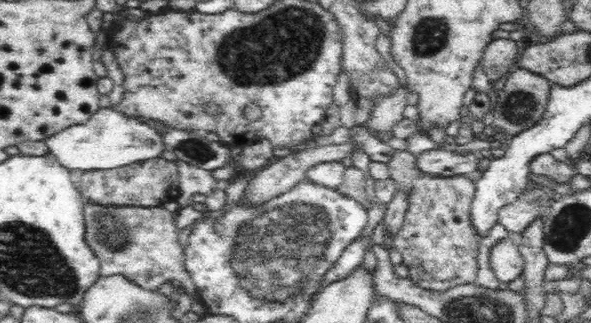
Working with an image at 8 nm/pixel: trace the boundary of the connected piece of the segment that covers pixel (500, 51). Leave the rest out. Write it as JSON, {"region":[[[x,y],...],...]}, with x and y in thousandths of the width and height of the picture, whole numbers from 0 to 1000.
{"region":[[[861,118],[836,121],[814,180],[810,214],[817,214],[831,254],[858,235],[865,201],[875,180],[875,130]]]}

